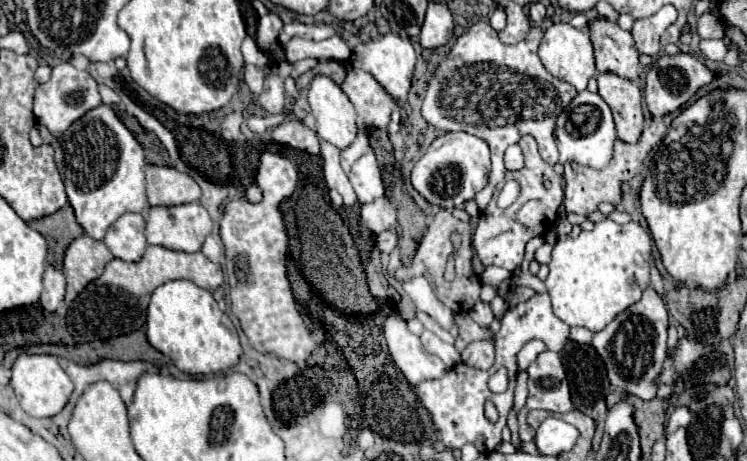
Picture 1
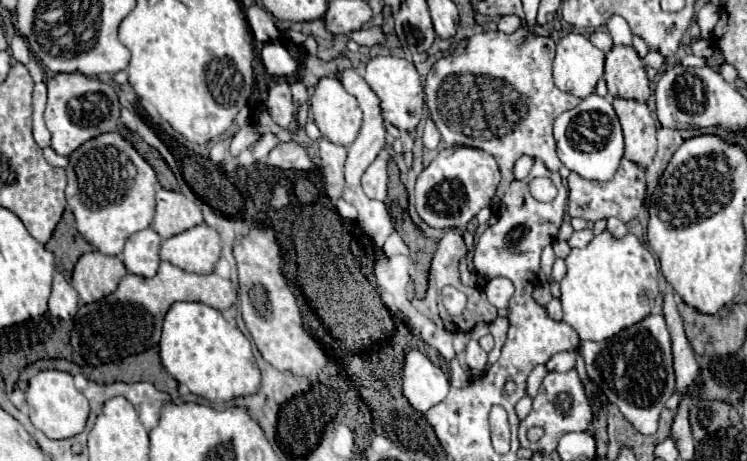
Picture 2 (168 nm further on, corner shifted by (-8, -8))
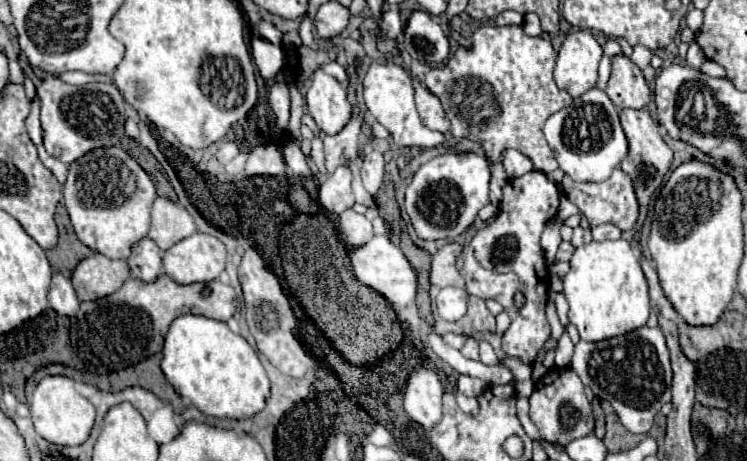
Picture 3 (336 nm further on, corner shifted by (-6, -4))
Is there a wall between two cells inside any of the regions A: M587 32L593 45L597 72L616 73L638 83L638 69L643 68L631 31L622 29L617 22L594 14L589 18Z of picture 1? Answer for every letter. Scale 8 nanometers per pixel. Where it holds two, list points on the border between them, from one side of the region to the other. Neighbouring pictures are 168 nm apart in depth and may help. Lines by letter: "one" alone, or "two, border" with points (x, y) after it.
A: one

